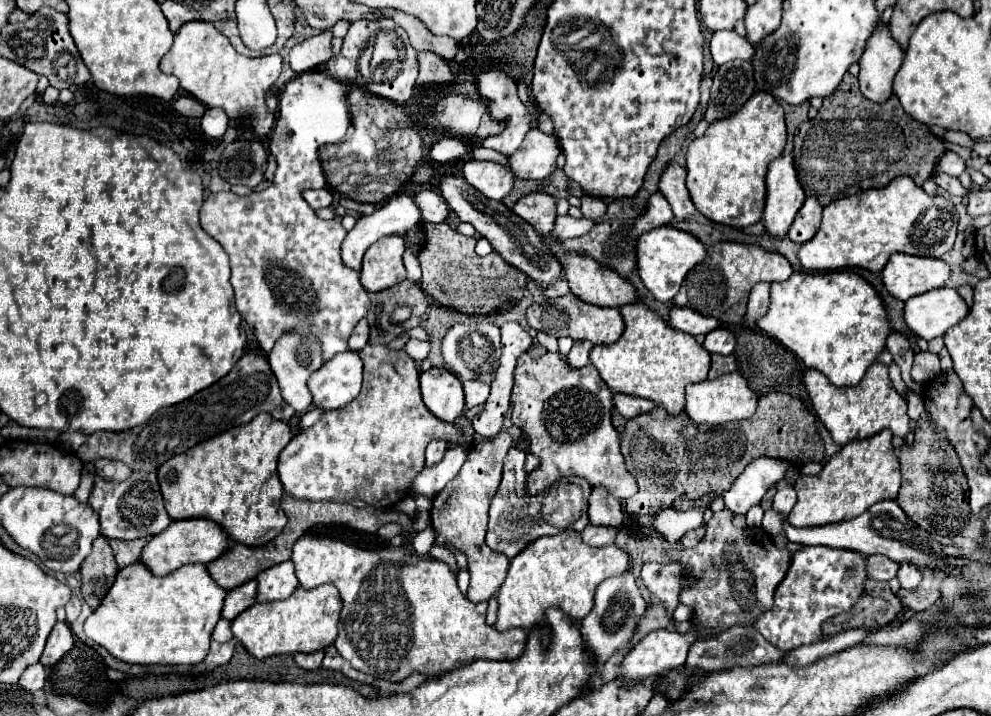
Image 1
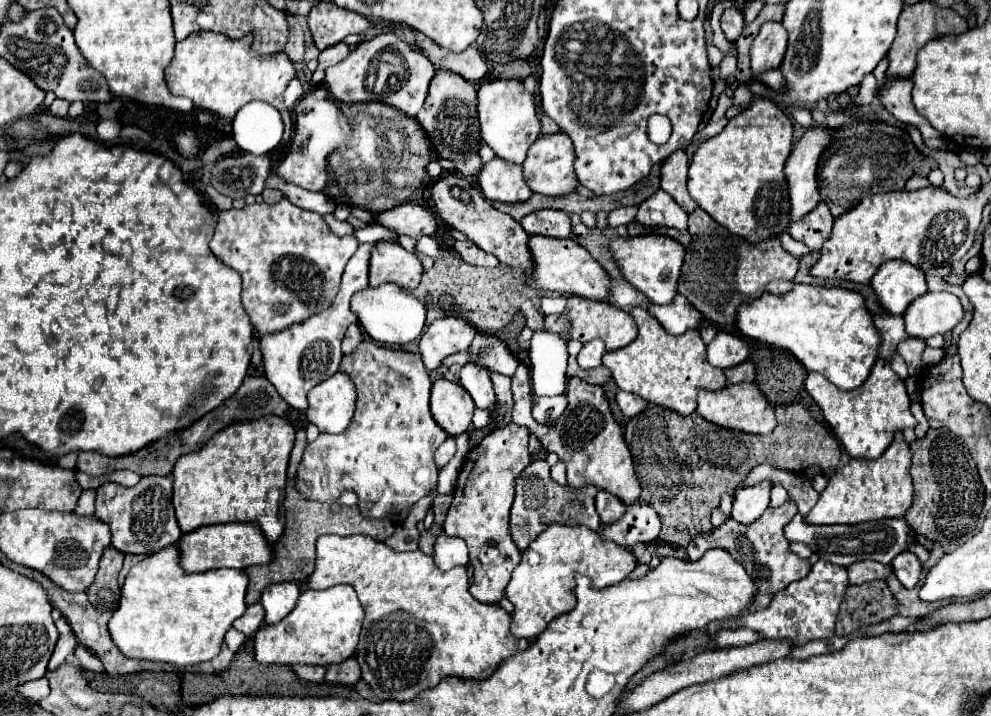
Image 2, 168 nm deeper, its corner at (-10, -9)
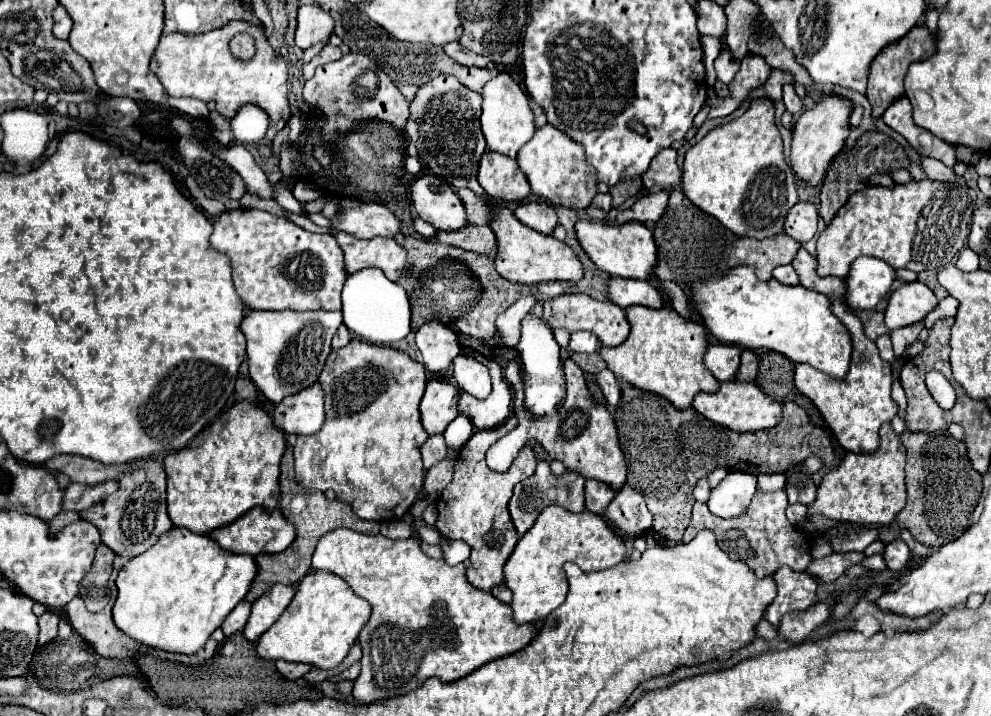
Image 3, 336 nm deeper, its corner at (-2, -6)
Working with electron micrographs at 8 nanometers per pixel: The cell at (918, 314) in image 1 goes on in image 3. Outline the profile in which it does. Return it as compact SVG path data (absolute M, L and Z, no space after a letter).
M921 282L901 284L891 292L887 308L885 308L885 326L889 330L911 326L927 316L929 310L937 306L935 294Z

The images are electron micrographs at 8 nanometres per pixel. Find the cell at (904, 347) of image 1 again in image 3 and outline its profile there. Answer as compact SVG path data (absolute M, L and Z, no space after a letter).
M917 322L917 324L911 324L909 328L905 326L905 328L893 330L893 332L891 332L891 340L893 340L893 350L895 350L895 354L901 356L901 354L905 352L905 348L917 340L917 336L919 336L919 332L921 332L923 328L925 328L925 324L923 324L923 322Z

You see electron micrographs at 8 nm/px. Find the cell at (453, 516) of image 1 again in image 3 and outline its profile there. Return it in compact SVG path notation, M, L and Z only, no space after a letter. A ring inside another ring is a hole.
M509 416L497 428L477 430L477 434L473 434L467 440L467 444L459 450L459 460L455 464L453 480L451 480L451 484L447 484L447 488L441 492L441 496L437 500L439 516L437 516L435 528L441 532L443 538L463 540L471 546L471 558L469 558L471 566L467 568L467 580L475 588L485 590L485 592L489 592L491 588L495 588L497 584L503 582L503 578L505 578L503 566L517 544L517 530L511 522L507 502L513 494L515 484L521 480L527 480L531 476L531 472L535 472L535 466L537 466L537 460L535 460L531 446L525 444L505 474L491 472L487 468L485 455L489 444L499 440L501 432L511 432L515 426L517 426L517 416ZM463 468L467 472L465 478L469 478L467 486L463 486ZM463 488L467 488L467 492Z

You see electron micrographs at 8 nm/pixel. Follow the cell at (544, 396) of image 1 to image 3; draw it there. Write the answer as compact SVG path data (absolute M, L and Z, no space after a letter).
M571 358L565 360L563 368L565 368L565 380L567 380L567 384L565 384L567 398L565 398L563 406L559 408L559 412L555 416L535 416L529 410L521 408L521 366L515 360L509 362L505 376L507 376L509 384L513 386L513 410L519 416L519 426L513 432L499 438L495 444L491 444L491 448L487 450L487 466L495 472L507 472L515 454L519 452L519 444L525 444L533 438L549 452L549 456L553 460L561 460L569 470L585 474L585 478L603 480L611 488L619 490L625 482L627 472L625 472L625 458L619 448L613 414L603 404L599 404L591 398L591 394L585 386L583 370Z

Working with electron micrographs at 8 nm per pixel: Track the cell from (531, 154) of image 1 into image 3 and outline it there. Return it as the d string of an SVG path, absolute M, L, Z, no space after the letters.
M545 124L543 128L535 130L533 138L519 150L517 162L525 172L533 194L541 196L545 202L553 206L583 210L597 196L597 172L587 162L583 146L571 140L567 134L553 128L551 124Z

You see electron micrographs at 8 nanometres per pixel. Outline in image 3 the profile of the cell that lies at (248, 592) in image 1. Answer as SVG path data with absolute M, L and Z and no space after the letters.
M245 600L239 602L239 604L235 606L235 610L231 610L231 614L225 618L225 622L223 622L223 626L221 626L223 634L225 634L225 636L231 636L231 634L235 634L235 632L241 632L243 626L247 624L247 620L249 620L249 612L251 612L251 604L245 602Z

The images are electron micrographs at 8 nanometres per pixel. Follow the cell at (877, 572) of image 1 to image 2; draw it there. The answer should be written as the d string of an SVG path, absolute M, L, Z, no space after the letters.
M863 561L863 563L853 563L849 569L849 579L851 585L861 585L861 583L869 583L875 579L887 579L893 569L889 565L883 563L875 563L875 561Z

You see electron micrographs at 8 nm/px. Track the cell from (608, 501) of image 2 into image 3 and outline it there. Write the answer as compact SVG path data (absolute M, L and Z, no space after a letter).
M585 480L585 508L595 512L595 514L603 514L607 504L613 500L615 490L599 480Z

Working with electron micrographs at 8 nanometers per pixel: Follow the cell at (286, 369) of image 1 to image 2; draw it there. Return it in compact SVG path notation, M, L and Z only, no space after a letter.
M361 243L355 255L349 259L341 291L331 305L331 309L321 311L319 315L307 319L307 323L299 323L295 327L289 327L287 331L269 335L267 339L261 339L261 351L263 351L263 363L265 363L265 377L275 385L279 395L299 411L307 409L307 393L321 383L323 379L335 375L339 371L343 351L341 341L351 323L357 321L357 315L351 311L351 299L357 291L365 291L369 287L369 259L371 251L375 249L375 243Z

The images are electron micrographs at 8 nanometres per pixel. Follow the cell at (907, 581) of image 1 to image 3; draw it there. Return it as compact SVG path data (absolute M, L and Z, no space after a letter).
M893 540L891 544L885 546L885 552L883 552L883 560L887 564L889 570L901 570L907 560L909 560L909 548L903 540Z

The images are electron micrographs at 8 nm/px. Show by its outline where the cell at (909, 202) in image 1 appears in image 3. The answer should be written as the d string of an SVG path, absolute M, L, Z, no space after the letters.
M911 180L895 188L871 186L867 192L855 192L817 240L817 274L843 278L857 256L873 256L893 268L913 268L913 272L947 266L969 236L971 214L969 192L951 182Z

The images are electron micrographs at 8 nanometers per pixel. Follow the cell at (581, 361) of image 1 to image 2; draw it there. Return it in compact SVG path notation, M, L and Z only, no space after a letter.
M593 339L591 343L585 343L583 349L577 355L579 367L581 369L595 369L595 367L599 367L603 353L605 353L605 347L603 347L601 339Z

